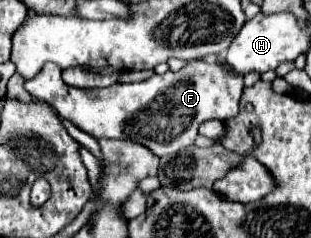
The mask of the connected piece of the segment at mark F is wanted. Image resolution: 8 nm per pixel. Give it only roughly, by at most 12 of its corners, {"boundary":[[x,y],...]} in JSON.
{"boundary":[[190,61],[104,89],[44,65],[26,91],[84,133],[158,157],[238,115],[240,75]]}

